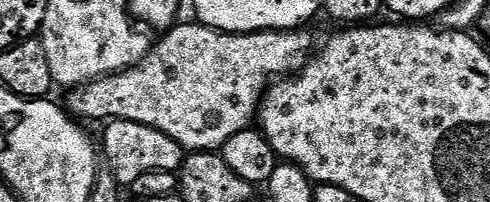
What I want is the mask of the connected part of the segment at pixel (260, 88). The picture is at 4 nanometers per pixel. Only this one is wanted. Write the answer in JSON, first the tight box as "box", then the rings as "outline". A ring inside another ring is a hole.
{"box":[65,21,317,152],"outline":[[[194,21],[182,24],[176,24],[166,33],[163,38],[152,45],[149,53],[143,57],[138,66],[130,66],[128,70],[122,70],[116,74],[106,74],[103,78],[98,78],[92,82],[87,82],[83,86],[76,86],[68,89],[67,102],[65,106],[68,111],[76,119],[92,118],[100,124],[106,123],[108,120],[116,122],[136,122],[137,124],[145,124],[149,128],[157,128],[157,132],[165,132],[165,136],[169,136],[179,146],[183,147],[187,152],[198,152],[200,150],[209,150],[212,152],[222,151],[223,145],[229,140],[229,136],[233,136],[237,132],[248,129],[256,121],[259,104],[266,94],[268,86],[272,85],[276,80],[282,80],[293,74],[316,49],[317,41],[313,35],[307,31],[307,28],[296,28],[293,30],[259,30],[256,34],[226,34],[220,30],[214,30],[202,24],[196,24]]]}

